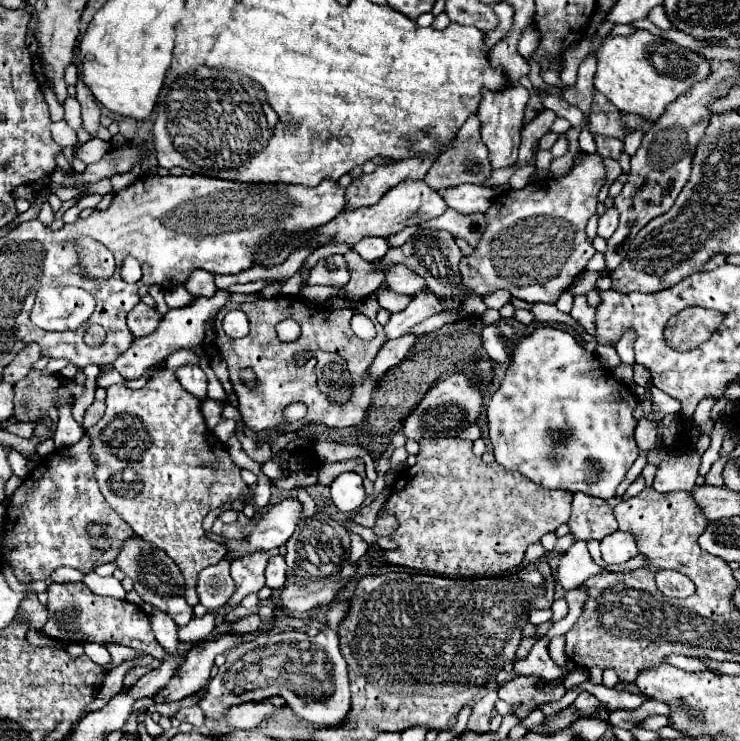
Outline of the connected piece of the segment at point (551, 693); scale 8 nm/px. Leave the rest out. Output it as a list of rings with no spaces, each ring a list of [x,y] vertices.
[[[516,675],[498,689],[498,697],[516,705],[516,715],[522,719],[534,709],[534,705],[546,701],[558,701],[566,693],[564,685],[546,685],[544,691],[538,691],[536,687],[540,683],[544,683],[540,677]]]

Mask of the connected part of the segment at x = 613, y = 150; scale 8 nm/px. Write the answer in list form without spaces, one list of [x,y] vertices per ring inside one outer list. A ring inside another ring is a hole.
[[[594,135],[596,141],[596,153],[602,157],[612,157],[618,159],[618,155],[622,153],[622,143],[614,137],[606,137],[606,135]]]

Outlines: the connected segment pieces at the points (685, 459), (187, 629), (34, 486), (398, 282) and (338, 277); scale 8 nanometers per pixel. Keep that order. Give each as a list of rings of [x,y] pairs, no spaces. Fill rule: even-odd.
[[[688,447],[688,449],[680,449],[679,452],[671,451],[664,459],[655,473],[654,489],[660,493],[691,492],[700,469],[702,453]]]
[[[208,611],[204,617],[194,617],[188,625],[178,629],[180,641],[186,643],[198,643],[200,639],[208,637],[214,631],[214,613]]]
[[[84,435],[80,443],[56,449],[50,459],[42,459],[36,465],[32,475],[28,475],[8,499],[2,565],[14,567],[14,573],[22,583],[28,583],[30,579],[46,579],[58,567],[74,567],[82,573],[92,571],[94,563],[108,563],[116,559],[120,541],[134,535],[130,525],[116,515],[102,497],[96,485],[94,459],[88,447],[90,439]],[[92,523],[104,527],[104,537],[108,543],[116,539],[116,549],[108,549],[106,557],[94,553],[96,547],[90,545],[88,527]]]
[[[404,265],[392,267],[386,275],[386,281],[388,281],[388,289],[394,289],[396,293],[404,293],[404,295],[414,295],[416,291],[426,287],[424,277],[416,275],[414,271],[410,271]]]
[[[330,255],[326,259],[320,259],[308,275],[306,285],[334,285],[340,287],[348,283],[348,269],[342,255]]]

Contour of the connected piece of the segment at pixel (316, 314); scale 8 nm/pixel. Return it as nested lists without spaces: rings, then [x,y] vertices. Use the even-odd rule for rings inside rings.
[[[376,291],[370,293],[360,307],[352,309],[352,307],[344,307],[344,309],[332,309],[326,305],[314,305],[310,303],[310,307],[306,305],[304,299],[300,297],[274,297],[274,299],[258,299],[256,303],[228,303],[214,321],[214,345],[218,347],[220,357],[226,361],[228,365],[228,373],[230,373],[230,381],[234,385],[234,393],[238,397],[240,403],[240,415],[246,423],[248,429],[252,431],[262,431],[262,429],[276,429],[276,431],[284,431],[284,433],[296,433],[300,431],[304,425],[308,423],[324,423],[328,427],[352,427],[352,425],[360,425],[366,419],[368,407],[370,407],[370,397],[372,391],[378,387],[380,377],[366,377],[374,357],[378,355],[380,347],[388,341],[384,335],[384,327],[380,323],[376,323],[376,313],[378,313],[380,305],[376,299]],[[232,309],[240,309],[246,313],[248,321],[250,321],[250,333],[242,339],[230,339],[224,331],[222,331],[222,319],[228,311]],[[354,313],[364,313],[368,315],[374,325],[378,335],[372,341],[362,341],[358,339],[352,329],[350,329],[350,319]],[[284,319],[294,319],[300,329],[302,335],[292,341],[292,343],[282,343],[276,337],[276,325]],[[314,351],[330,351],[330,353],[338,353],[346,363],[348,363],[348,371],[352,375],[352,385],[354,385],[354,393],[346,403],[336,403],[330,397],[326,397],[324,393],[320,393],[318,385],[316,385],[316,375],[314,375],[314,365],[316,365],[316,357],[312,355],[304,365],[298,365],[294,355],[298,353],[314,353]],[[246,367],[250,367],[256,375],[256,387],[248,387],[246,383],[242,383],[240,379],[240,371],[244,371]],[[294,401],[302,401],[304,405],[308,405],[308,415],[294,423],[294,425],[286,425],[282,423],[282,411],[288,403]]]

